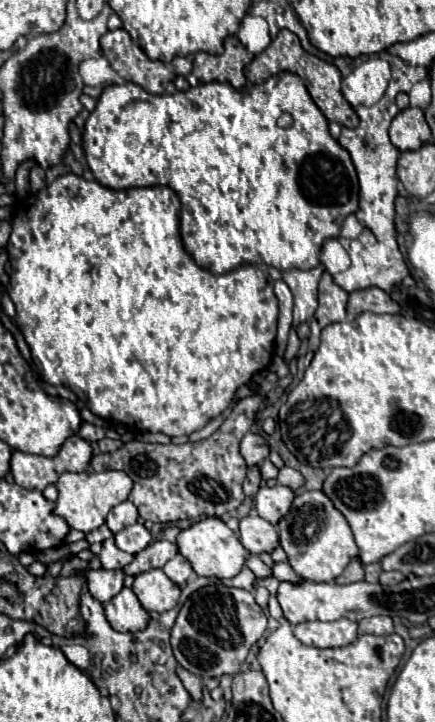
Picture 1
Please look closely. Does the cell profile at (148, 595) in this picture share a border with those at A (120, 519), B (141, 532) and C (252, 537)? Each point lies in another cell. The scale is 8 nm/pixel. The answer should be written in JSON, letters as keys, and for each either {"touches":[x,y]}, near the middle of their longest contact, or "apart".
{"A":"apart","B":"apart","C":"apart"}

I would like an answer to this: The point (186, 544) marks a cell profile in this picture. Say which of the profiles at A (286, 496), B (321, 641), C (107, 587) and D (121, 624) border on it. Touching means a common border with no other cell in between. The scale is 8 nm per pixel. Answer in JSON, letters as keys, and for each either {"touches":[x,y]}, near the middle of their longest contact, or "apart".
{"A":"apart","B":"apart","C":"apart","D":"apart"}

